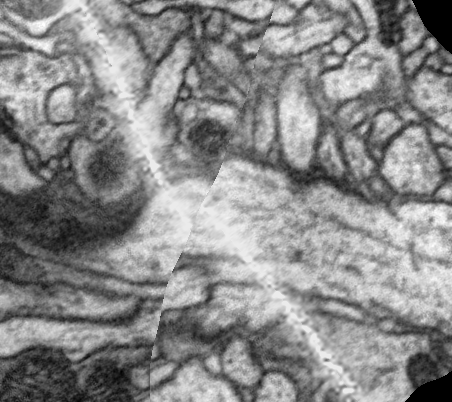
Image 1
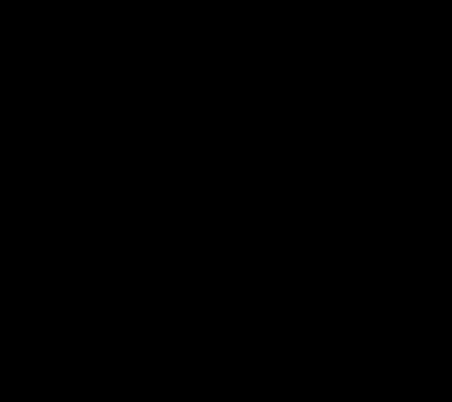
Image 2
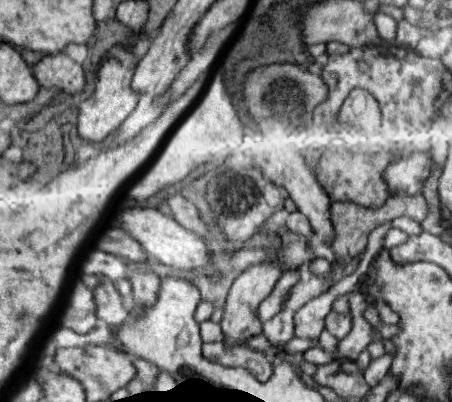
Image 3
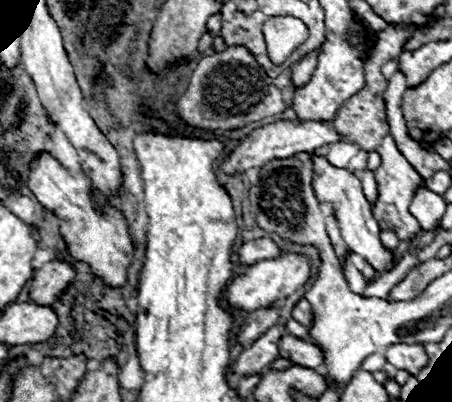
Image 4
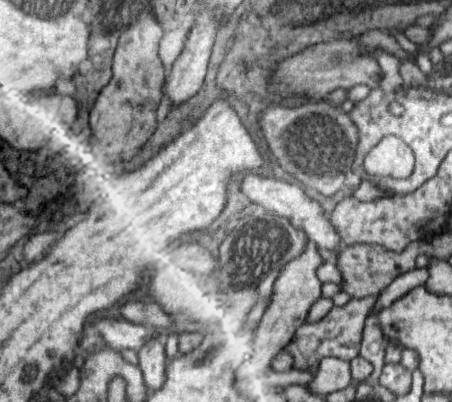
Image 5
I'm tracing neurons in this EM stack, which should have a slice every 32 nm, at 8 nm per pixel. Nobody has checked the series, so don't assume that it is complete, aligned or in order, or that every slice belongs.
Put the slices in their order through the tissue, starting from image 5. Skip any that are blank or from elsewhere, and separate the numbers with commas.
5, 4, 3, 1

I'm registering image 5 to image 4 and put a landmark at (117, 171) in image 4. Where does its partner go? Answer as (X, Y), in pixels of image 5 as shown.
(185, 99)

